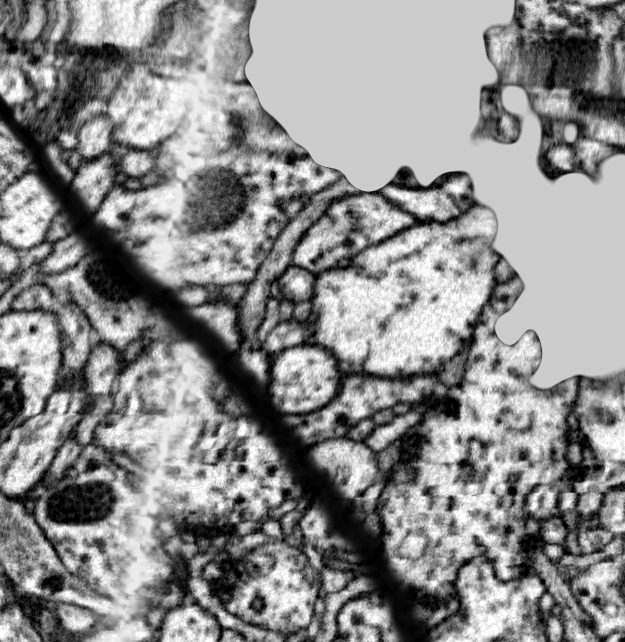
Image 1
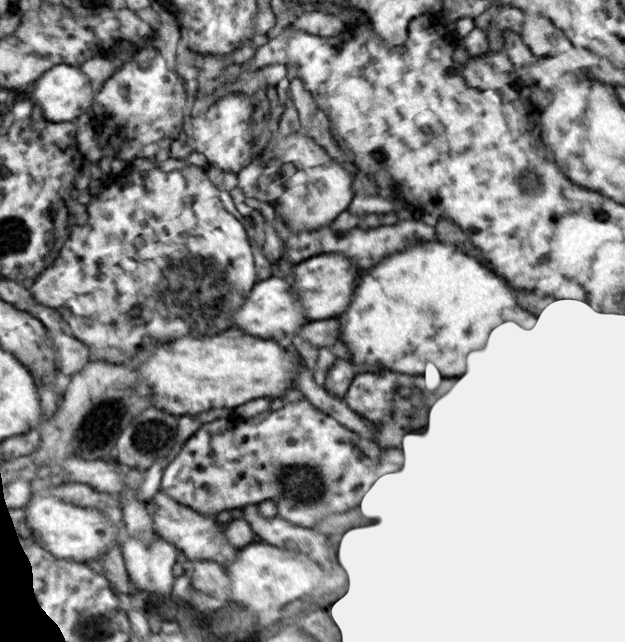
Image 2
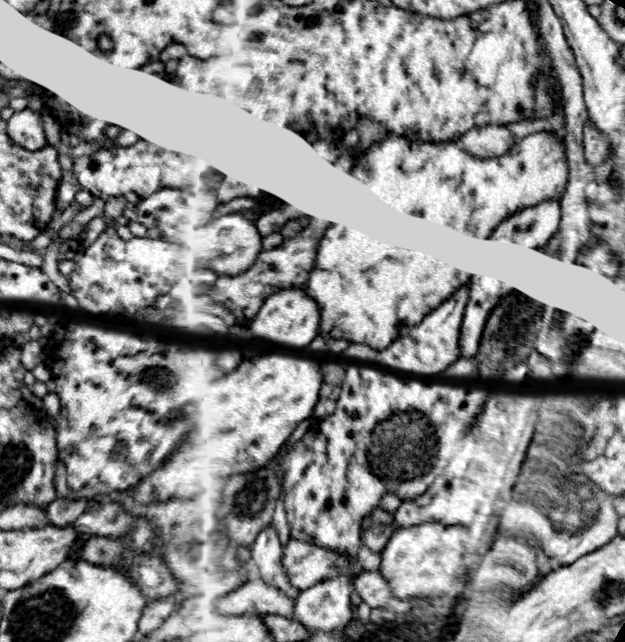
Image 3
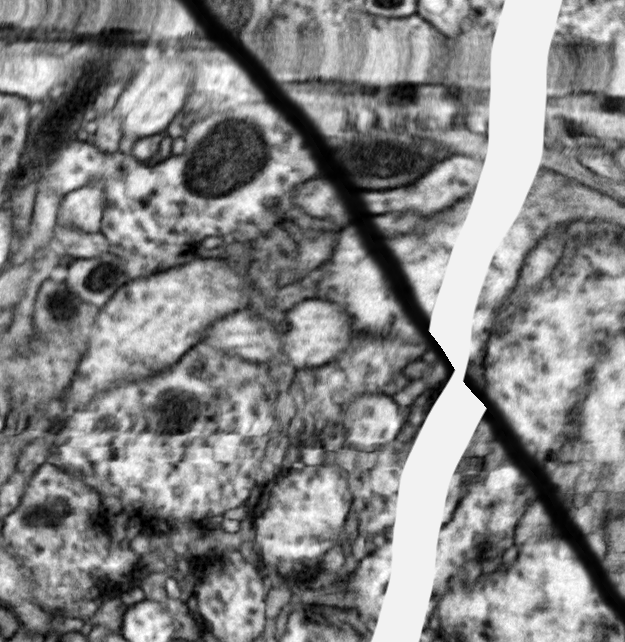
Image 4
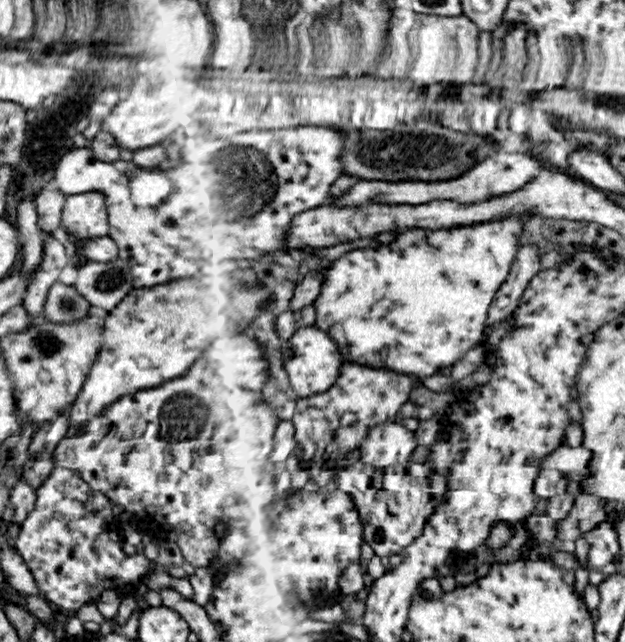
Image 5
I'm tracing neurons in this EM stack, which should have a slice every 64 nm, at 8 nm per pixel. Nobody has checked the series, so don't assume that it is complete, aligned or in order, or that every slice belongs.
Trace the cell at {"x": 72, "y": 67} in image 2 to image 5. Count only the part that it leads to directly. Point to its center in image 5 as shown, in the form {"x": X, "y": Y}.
{"x": 161, "y": 631}

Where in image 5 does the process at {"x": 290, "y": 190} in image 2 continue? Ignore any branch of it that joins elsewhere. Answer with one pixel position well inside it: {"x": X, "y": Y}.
{"x": 388, "y": 444}

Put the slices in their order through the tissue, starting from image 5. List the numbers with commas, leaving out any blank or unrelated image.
5, 4, 3, 1, 2

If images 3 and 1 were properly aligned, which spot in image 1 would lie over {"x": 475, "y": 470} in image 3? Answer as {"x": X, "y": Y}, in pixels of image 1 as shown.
{"x": 227, "y": 123}

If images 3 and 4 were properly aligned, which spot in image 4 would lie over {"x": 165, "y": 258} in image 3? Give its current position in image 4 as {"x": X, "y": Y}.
{"x": 339, "y": 484}

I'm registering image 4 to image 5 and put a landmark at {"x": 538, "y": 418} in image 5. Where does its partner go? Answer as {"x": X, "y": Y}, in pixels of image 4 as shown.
{"x": 529, "y": 434}

